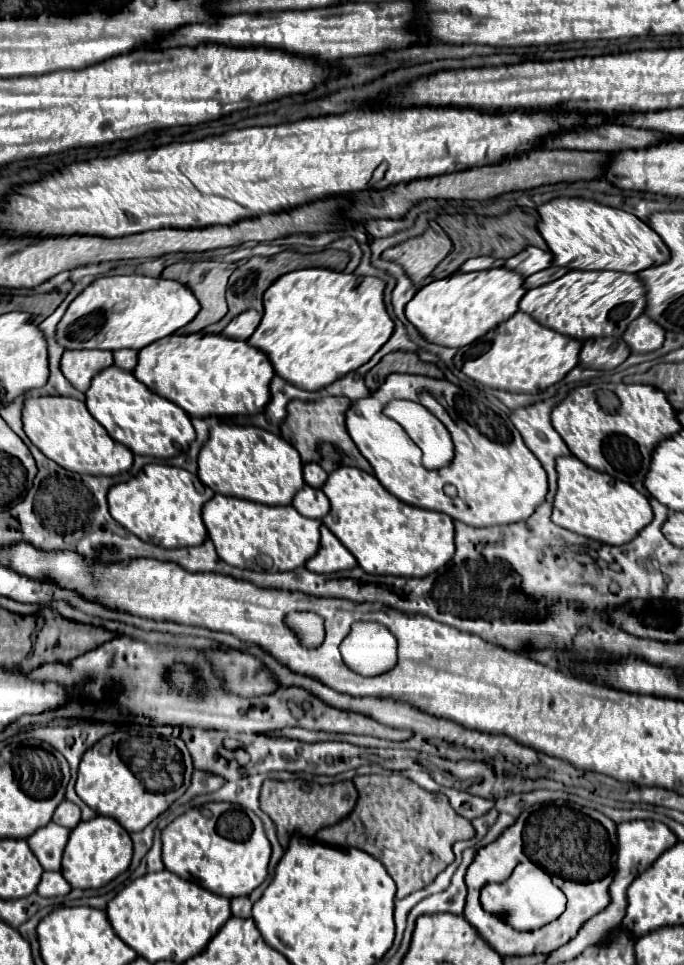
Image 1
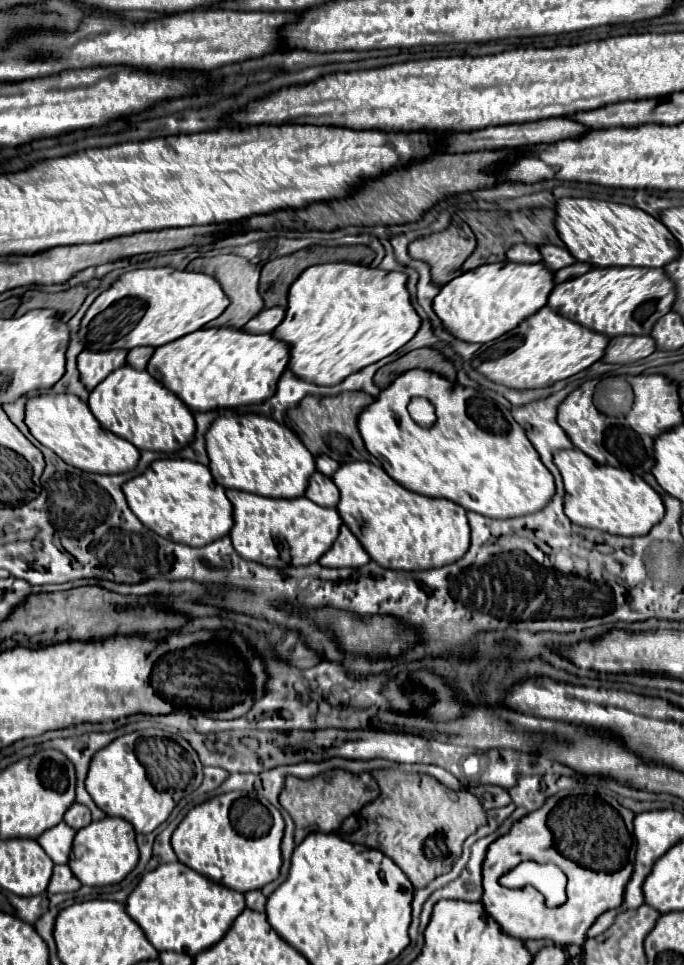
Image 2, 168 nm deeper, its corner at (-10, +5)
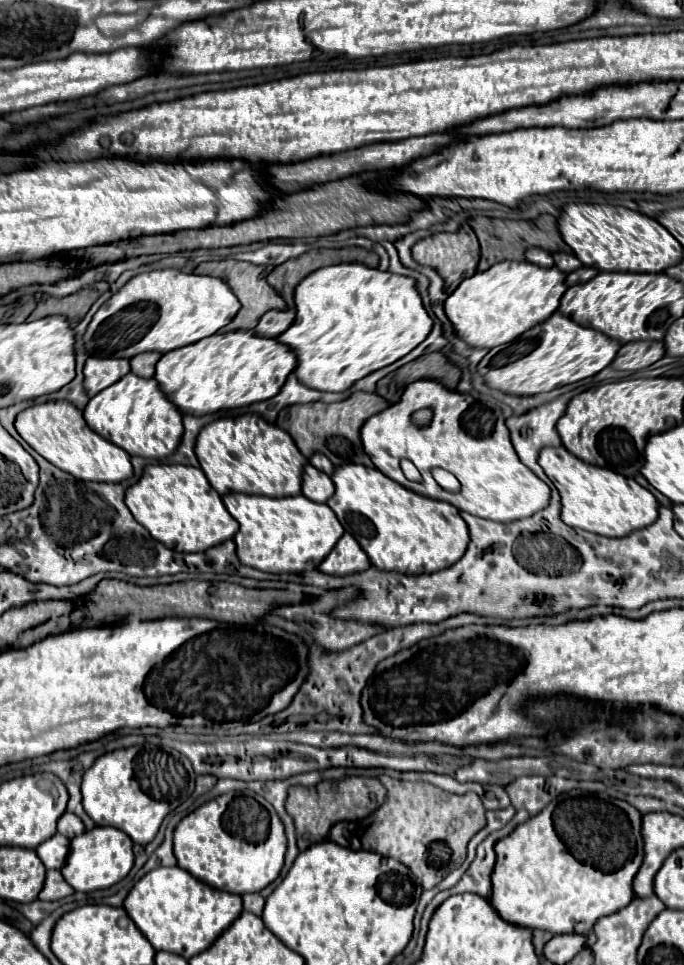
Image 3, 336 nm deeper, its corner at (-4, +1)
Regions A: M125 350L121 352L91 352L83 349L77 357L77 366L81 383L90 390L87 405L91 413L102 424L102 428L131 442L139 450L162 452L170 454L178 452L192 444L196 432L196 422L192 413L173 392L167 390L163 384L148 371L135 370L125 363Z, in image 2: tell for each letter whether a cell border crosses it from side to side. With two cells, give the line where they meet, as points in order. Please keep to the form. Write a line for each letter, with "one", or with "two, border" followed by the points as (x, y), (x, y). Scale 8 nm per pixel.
A: two, border (125, 363), (111, 371), (90, 391)

